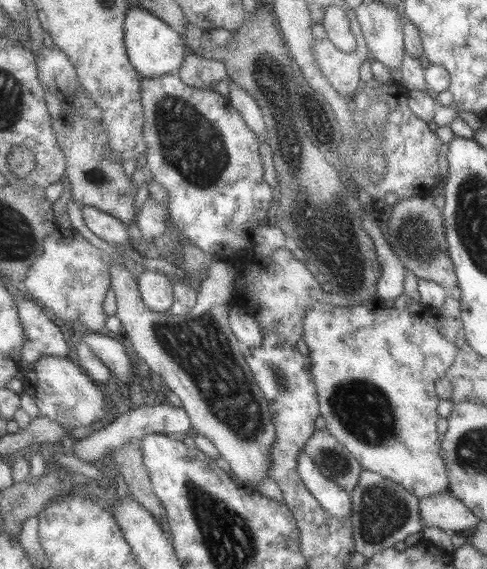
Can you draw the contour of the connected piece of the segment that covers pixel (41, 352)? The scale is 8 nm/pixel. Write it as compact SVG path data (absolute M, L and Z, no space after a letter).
M25 293L18 304L20 322L28 335L23 349L23 372L44 356L74 356L74 347L64 339L59 322L40 303Z

